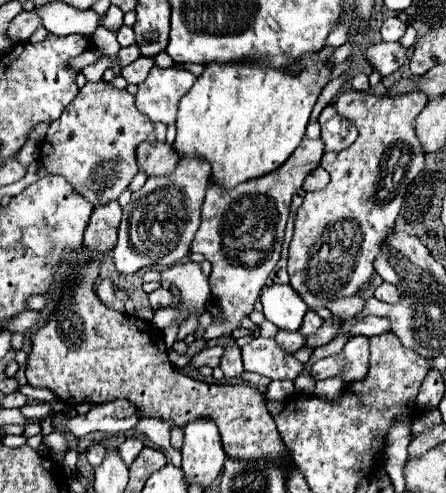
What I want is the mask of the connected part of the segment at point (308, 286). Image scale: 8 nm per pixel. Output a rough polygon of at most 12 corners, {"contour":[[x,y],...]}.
{"contour":[[342,92],[358,138],[296,210],[290,286],[310,310],[374,274],[424,168],[422,92]]}

